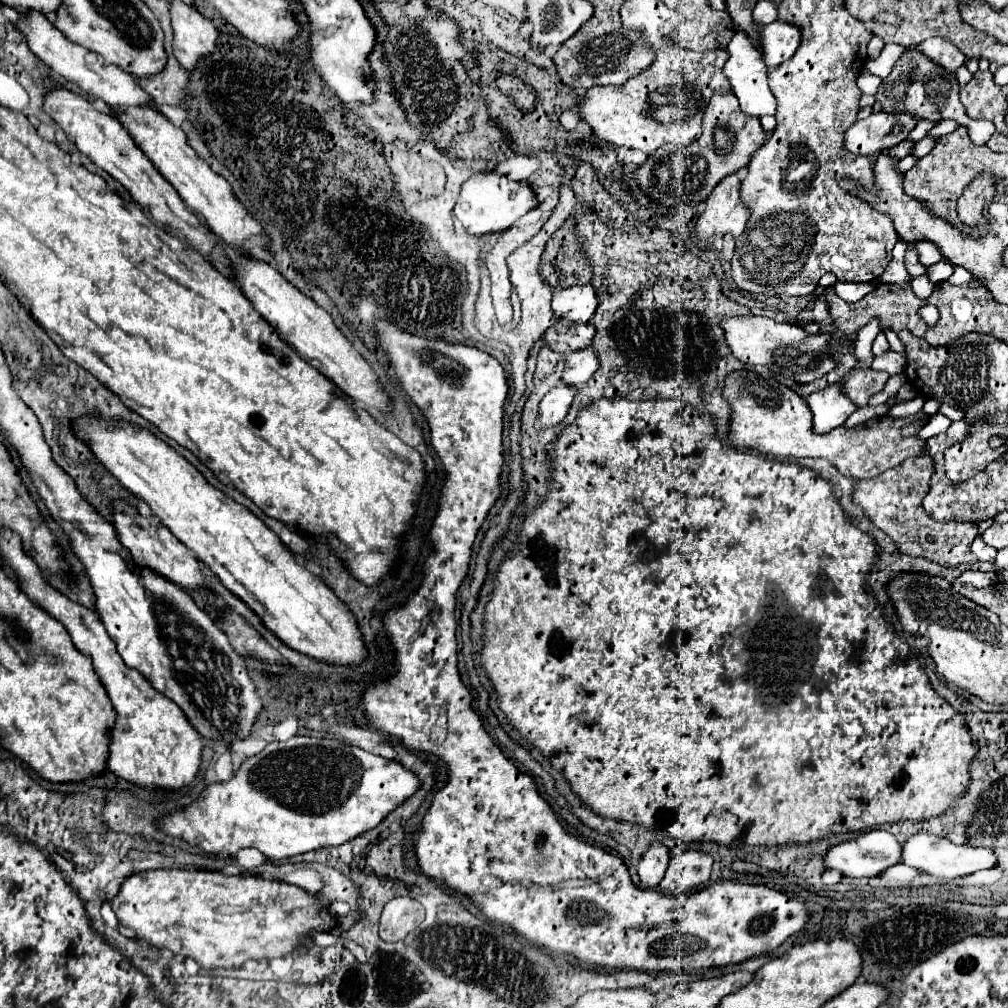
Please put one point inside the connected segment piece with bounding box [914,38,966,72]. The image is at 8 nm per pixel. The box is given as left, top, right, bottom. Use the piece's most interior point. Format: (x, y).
(943, 52)

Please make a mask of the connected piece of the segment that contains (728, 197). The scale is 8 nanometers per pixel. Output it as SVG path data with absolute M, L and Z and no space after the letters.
M736 174L724 178L708 196L704 212L696 222L696 238L712 240L714 236L738 238L744 232L748 210L738 200L740 180Z

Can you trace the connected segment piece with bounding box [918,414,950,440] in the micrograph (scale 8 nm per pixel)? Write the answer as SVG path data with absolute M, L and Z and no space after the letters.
M934 414L934 416L928 418L926 426L920 430L918 438L920 438L920 440L928 440L928 438L932 438L932 436L944 432L948 426L950 426L950 420L948 420L946 416L942 416L942 414Z

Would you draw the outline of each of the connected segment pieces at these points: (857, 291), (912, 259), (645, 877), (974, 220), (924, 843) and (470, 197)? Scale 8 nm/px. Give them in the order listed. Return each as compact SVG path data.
M836 282L834 284L834 292L846 302L858 302L860 298L864 298L872 290L874 290L874 284L850 284L850 282Z
M910 248L906 250L904 266L906 266L906 270L908 270L908 274L910 274L912 278L916 278L916 276L920 276L920 274L924 274L924 272L926 272L926 268L920 264L920 260L918 260L916 252L914 252L914 250L910 250Z
M652 844L638 864L638 876L644 888L656 888L666 874L670 856L664 844Z
M982 172L978 174L962 192L956 202L958 218L962 224L971 228L980 228L988 223L982 223L982 206L996 196L996 180L992 174Z
M912 834L902 842L902 864L908 864L916 870L922 870L930 876L936 878L958 878L958 876L966 876L984 868L992 868L996 864L996 856L990 848L970 848L970 846L956 846L952 842L948 842L946 838L934 836L934 834Z
M486 172L486 174L474 174L462 186L458 202L454 206L454 216L466 228L468 234L482 236L482 234L510 228L520 216L524 216L528 210L532 210L534 204L536 204L536 196L528 184L510 182L502 174Z

